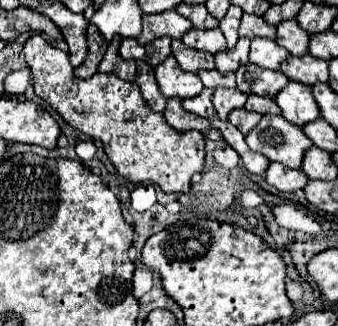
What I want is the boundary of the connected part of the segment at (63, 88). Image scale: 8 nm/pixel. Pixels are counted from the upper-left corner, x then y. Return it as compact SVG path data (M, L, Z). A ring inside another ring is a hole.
M35 34L25 42L25 60L27 66L33 74L33 82L35 82L35 94L39 98L43 98L45 102L51 104L51 108L55 108L59 112L59 116L73 126L75 130L87 134L91 140L101 142L105 154L109 156L109 160L113 162L113 166L117 168L117 172L127 178L131 184L145 184L145 182L153 182L157 184L163 192L189 192L191 188L191 178L195 172L201 172L205 166L205 140L201 136L201 132L197 130L189 130L189 132L177 132L175 128L171 128L163 114L153 112L145 100L141 100L141 92L137 88L135 82L125 82L117 76L111 74L93 74L89 80L81 80L75 78L73 74L73 66L69 62L69 54L51 46L43 36Z

